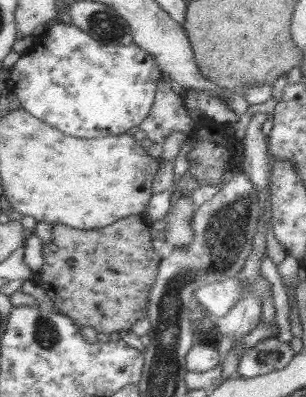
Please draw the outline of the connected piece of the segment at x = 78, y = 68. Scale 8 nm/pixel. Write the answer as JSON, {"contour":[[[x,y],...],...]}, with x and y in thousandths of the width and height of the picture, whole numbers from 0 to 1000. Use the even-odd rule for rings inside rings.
{"contour":[[[199,55],[124,86],[121,106],[92,131],[69,139],[56,161],[65,164],[65,181],[78,181],[65,202],[92,202],[85,222],[65,222],[62,249],[75,272],[141,307],[255,348],[395,340],[444,317],[454,320],[500,285],[536,191],[513,146],[444,106],[428,113],[359,116],[268,76],[268,68]]]}

